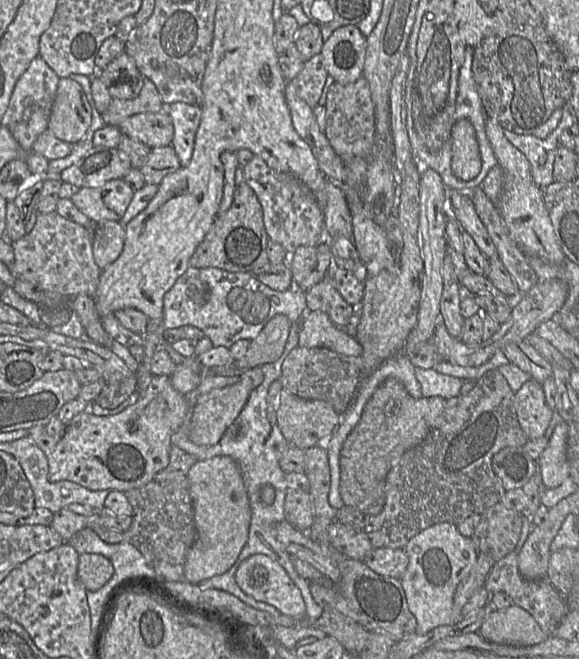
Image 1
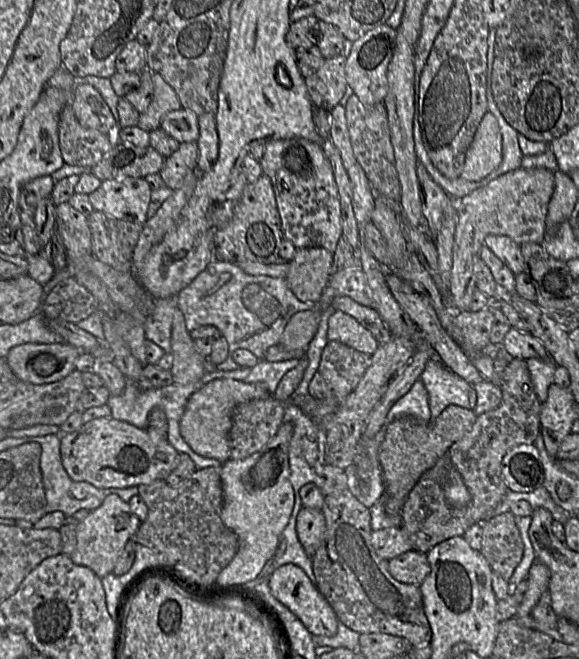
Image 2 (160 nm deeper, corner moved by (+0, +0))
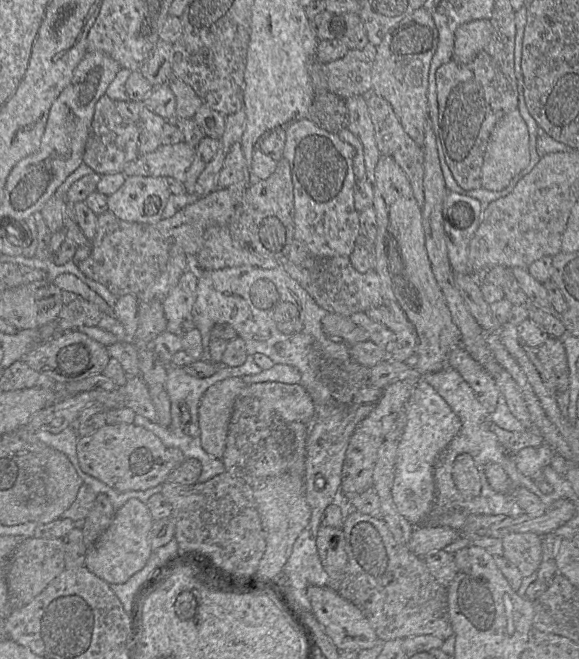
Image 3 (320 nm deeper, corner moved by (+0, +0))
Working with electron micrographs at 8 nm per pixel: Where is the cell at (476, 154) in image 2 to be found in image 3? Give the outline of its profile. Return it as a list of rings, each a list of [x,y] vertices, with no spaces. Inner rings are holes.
[[[516,109],[503,116],[492,131],[481,170],[482,187],[492,191],[505,189],[529,162],[529,131],[523,117]]]

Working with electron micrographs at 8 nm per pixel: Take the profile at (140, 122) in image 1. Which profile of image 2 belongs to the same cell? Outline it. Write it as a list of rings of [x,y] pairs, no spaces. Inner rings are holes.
[[[191,110],[171,111],[162,117],[160,129],[179,143],[196,142],[199,137],[198,115]]]

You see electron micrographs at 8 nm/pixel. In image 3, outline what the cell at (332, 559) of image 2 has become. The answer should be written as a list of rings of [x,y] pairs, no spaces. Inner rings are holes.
[[[349,507],[341,530],[347,564],[337,593],[361,610],[381,642],[420,635],[431,635],[445,641],[453,636],[447,586],[432,577],[422,558],[397,542],[381,518]]]

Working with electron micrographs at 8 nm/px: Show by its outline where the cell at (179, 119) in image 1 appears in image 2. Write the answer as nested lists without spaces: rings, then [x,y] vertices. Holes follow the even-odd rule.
[[[213,114],[198,116],[199,137],[196,141],[199,151],[198,171],[208,172],[216,162],[219,154],[219,137]]]

